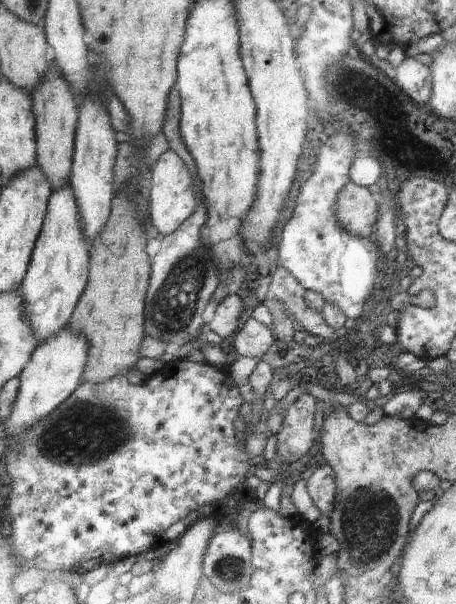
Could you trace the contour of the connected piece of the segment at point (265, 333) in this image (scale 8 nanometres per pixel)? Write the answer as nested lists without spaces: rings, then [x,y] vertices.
[[[250,317],[234,338],[234,349],[245,357],[261,359],[275,341],[273,330]]]

